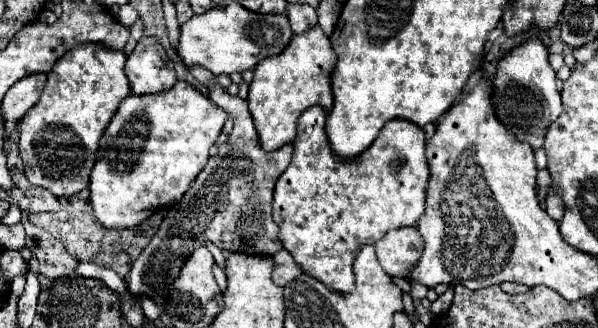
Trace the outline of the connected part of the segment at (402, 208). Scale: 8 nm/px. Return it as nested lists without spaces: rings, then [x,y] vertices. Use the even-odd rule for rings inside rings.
[[[312,106],[308,108],[300,118],[298,118],[298,134],[294,138],[294,154],[292,154],[292,162],[286,168],[286,172],[278,178],[276,188],[274,188],[274,222],[280,226],[278,232],[278,240],[282,242],[282,248],[290,252],[290,256],[294,258],[294,262],[302,268],[304,274],[320,280],[322,284],[326,284],[328,288],[340,292],[340,294],[348,294],[354,292],[354,272],[352,272],[352,264],[360,252],[362,246],[366,244],[374,244],[378,242],[386,232],[396,230],[396,228],[404,228],[404,226],[416,226],[420,216],[424,214],[424,200],[426,200],[426,186],[428,186],[428,178],[430,178],[430,168],[428,168],[428,160],[424,156],[424,146],[426,146],[426,138],[424,138],[424,130],[408,120],[390,120],[378,134],[378,138],[372,142],[372,146],[368,150],[364,150],[358,160],[340,160],[330,152],[330,144],[324,132],[324,122],[326,122],[326,112],[320,106]]]

